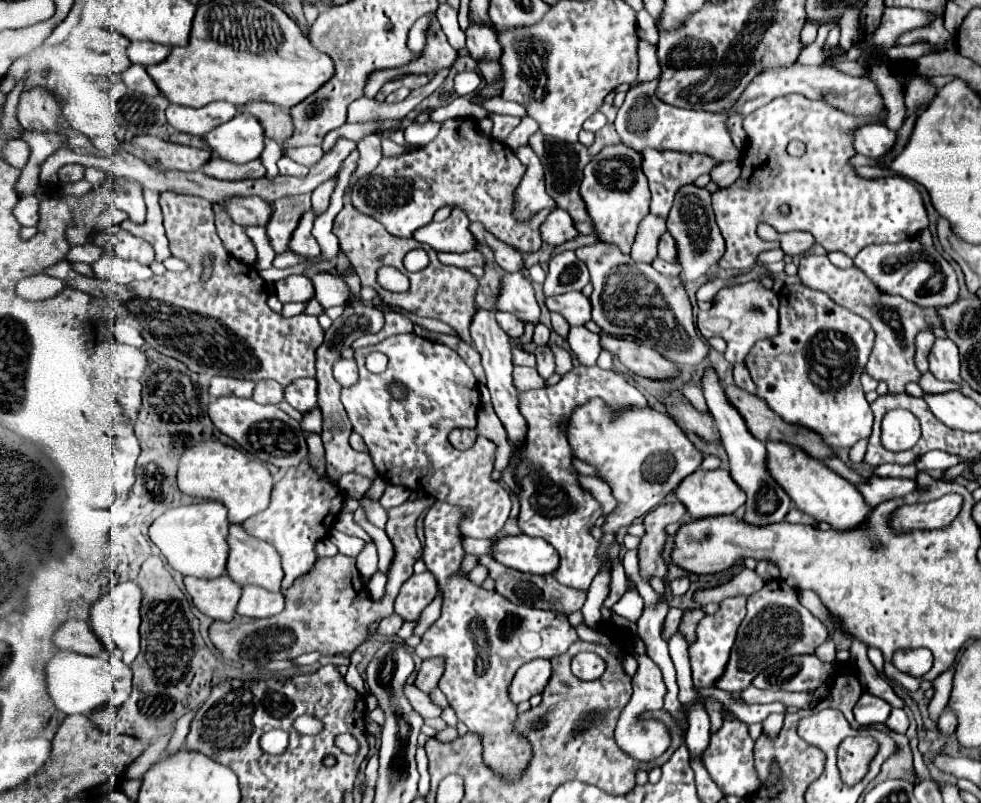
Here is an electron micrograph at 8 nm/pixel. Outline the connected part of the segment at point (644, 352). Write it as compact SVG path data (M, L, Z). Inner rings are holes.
M601 334L601 348L609 350L613 356L617 356L631 372L647 378L669 378L675 376L675 366L673 362L665 360L657 350L625 340L625 338L615 338L609 334Z

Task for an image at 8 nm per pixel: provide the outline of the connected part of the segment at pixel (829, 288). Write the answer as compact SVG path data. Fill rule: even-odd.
M817 254L803 256L799 262L799 278L805 286L829 294L837 304L863 316L871 324L871 328L875 330L873 362L867 362L865 366L865 372L871 378L885 382L889 392L905 392L905 386L909 382L919 382L921 372L913 362L915 336L917 332L931 330L931 326L943 326L941 318L937 316L937 308L921 308L901 296L883 294L857 266L841 270L833 266L827 256L817 256Z

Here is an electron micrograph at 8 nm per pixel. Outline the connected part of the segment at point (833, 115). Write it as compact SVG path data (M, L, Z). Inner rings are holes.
M787 94L783 98L771 100L767 106L761 106L757 112L751 112L743 126L749 136L749 150L741 160L741 176L729 188L721 188L713 194L713 210L717 226L725 240L725 254L719 262L723 268L749 270L755 266L757 256L769 250L769 242L761 240L755 230L757 224L771 224L779 232L789 230L805 230L811 232L813 238L827 250L841 250L849 258L857 256L857 252L871 244L885 242L903 242L915 238L921 230L929 226L927 212L921 200L921 194L909 180L863 180L849 166L849 158L855 154L853 150L853 132L869 122L881 122L875 118L857 118L849 114L841 114L825 102L807 100L801 94ZM791 140L805 142L807 150L801 158L787 156L787 144ZM789 204L789 214L781 214L779 206Z

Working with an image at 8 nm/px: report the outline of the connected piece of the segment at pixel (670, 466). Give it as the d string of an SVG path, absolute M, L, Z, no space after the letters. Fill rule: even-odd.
M593 398L587 404L583 404L583 406L579 406L579 408L573 410L573 416L569 420L567 438L569 438L569 446L571 446L573 456L597 468L597 476L605 484L609 484L611 494L613 494L613 498L617 502L617 506L615 506L613 512L603 514L603 520L605 520L603 526L601 526L603 538L599 540L601 548L597 548L597 558L603 564L601 564L601 572L595 576L593 584L589 586L587 602L581 608L583 618L585 618L585 624L589 628L597 628L601 624L601 606L603 606L605 598L609 596L609 580L611 580L611 576L609 576L609 556L607 556L607 550L609 550L609 544L615 542L617 530L629 526L635 518L639 518L639 516L647 514L649 510L653 510L655 506L659 506L663 502L663 498L669 492L673 492L681 484L681 480L685 476L689 476L691 472L695 472L701 466L703 454L699 450L695 450L695 446L689 442L689 438L685 436L685 432L667 414L661 414L661 412L649 408L649 406L647 408L619 408L619 410L613 410L601 398Z

